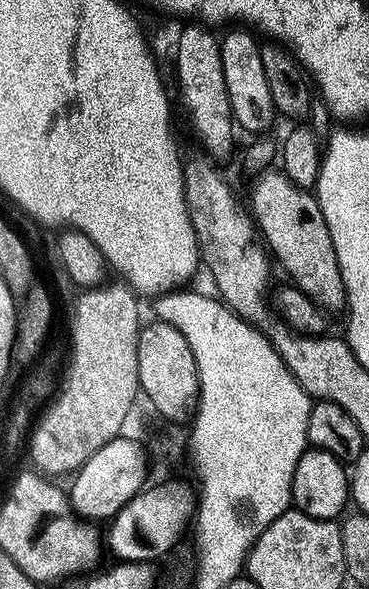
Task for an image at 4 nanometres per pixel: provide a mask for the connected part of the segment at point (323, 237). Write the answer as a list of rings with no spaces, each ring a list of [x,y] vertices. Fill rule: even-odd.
[[[279,169],[260,171],[253,181],[249,211],[262,238],[263,235],[267,238],[266,246],[274,262],[278,266],[280,263],[291,278],[288,280],[321,308],[328,312],[338,307],[340,310],[346,304],[347,294],[337,265],[337,253],[333,249],[333,237],[329,237],[329,225],[325,225],[319,200],[310,190],[293,185],[293,181]]]

